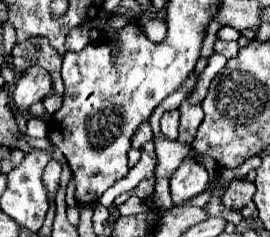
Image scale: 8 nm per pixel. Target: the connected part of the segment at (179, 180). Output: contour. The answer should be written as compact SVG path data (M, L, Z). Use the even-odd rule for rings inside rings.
M184 158L170 178L170 196L174 206L182 206L184 202L204 192L208 180L208 172L194 158Z

